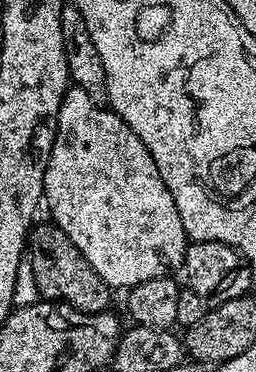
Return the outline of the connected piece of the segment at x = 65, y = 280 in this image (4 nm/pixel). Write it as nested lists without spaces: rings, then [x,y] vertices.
[[[47,222],[35,223],[28,233],[28,268],[30,264],[30,272],[34,275],[34,288],[39,293],[41,299],[51,302],[69,302],[83,310],[94,310],[99,307],[98,304],[98,288],[100,289],[100,281],[96,270],[92,270],[90,263],[82,257],[80,250],[70,241],[68,234],[64,234],[64,230],[60,230],[57,224]]]

